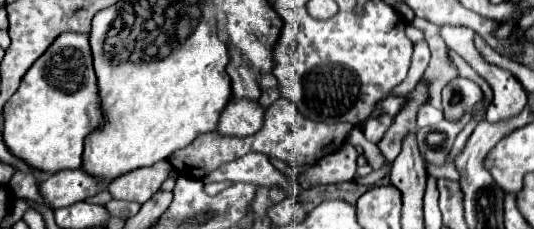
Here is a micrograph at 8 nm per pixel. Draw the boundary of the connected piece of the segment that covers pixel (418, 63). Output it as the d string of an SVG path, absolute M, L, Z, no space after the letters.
M425 40L414 44L413 50L413 62L411 62L411 68L409 68L409 74L407 78L395 88L393 96L403 96L407 92L411 92L415 88L415 84L421 80L423 72L427 70L429 66L429 58L431 58L431 52L429 52L429 45Z

